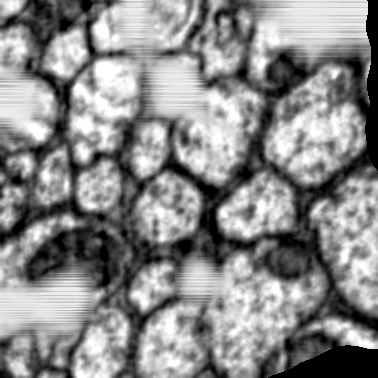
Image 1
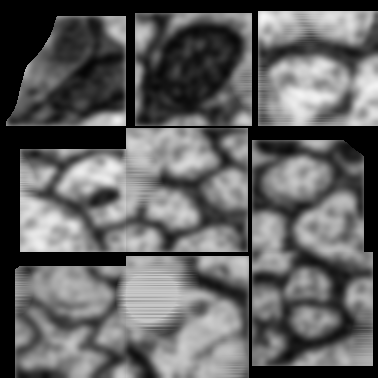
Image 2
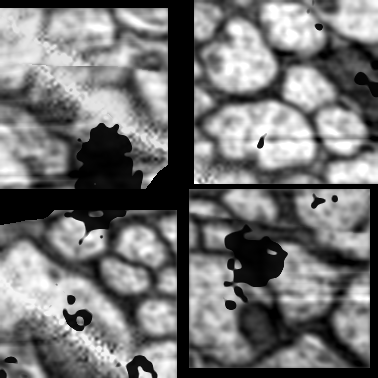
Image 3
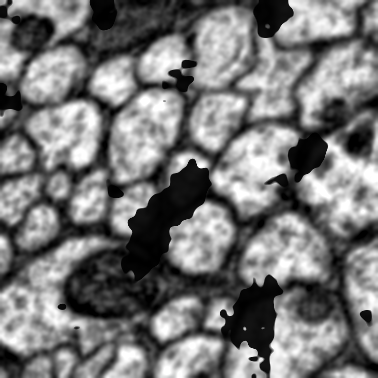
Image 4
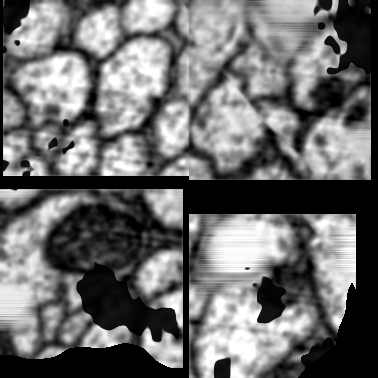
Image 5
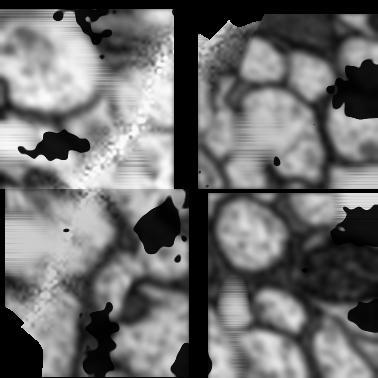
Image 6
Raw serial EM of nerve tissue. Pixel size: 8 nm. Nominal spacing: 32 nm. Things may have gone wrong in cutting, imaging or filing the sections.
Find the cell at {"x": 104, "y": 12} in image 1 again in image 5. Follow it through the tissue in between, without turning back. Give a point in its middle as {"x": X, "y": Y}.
{"x": 152, "y": 9}

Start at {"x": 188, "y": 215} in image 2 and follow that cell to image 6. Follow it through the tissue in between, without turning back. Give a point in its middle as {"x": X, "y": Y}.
{"x": 248, "y": 181}

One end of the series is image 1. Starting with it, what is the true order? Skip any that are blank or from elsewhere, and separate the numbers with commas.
1, 3, 6, 5, 4, 2

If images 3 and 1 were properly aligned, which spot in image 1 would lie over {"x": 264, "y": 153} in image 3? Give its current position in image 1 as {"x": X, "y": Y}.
{"x": 121, "y": 108}

